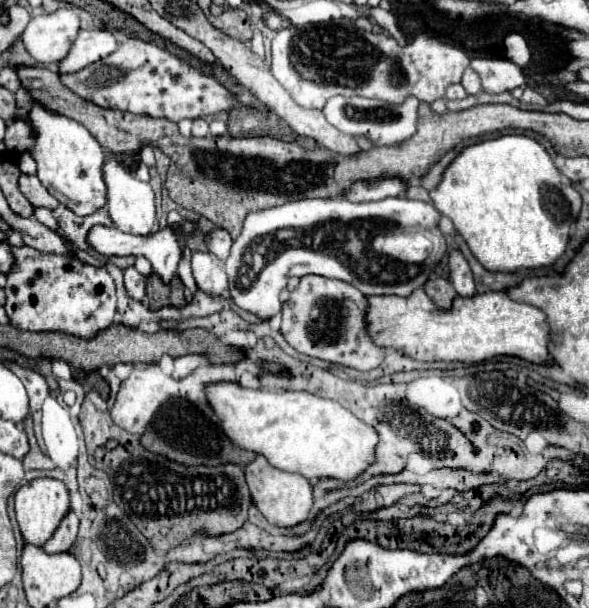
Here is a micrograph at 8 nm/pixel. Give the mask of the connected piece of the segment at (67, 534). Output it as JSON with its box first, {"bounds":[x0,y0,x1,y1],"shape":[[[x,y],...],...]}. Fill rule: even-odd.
{"bounds":[43,509,79,553],"shape":[[[69,509],[69,513],[65,513],[65,517],[63,517],[61,525],[57,527],[57,531],[53,533],[53,537],[43,545],[43,549],[47,553],[69,551],[77,537],[77,527],[79,527],[79,517],[75,515],[73,509]]]}

